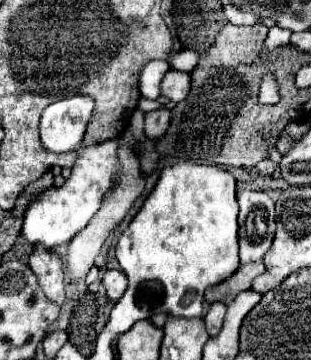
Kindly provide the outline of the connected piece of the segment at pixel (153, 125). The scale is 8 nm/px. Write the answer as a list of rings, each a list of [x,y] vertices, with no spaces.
[[[154,110],[154,112],[148,112],[146,118],[144,118],[144,132],[148,138],[160,138],[166,128],[168,128],[168,122],[170,122],[170,110]]]

